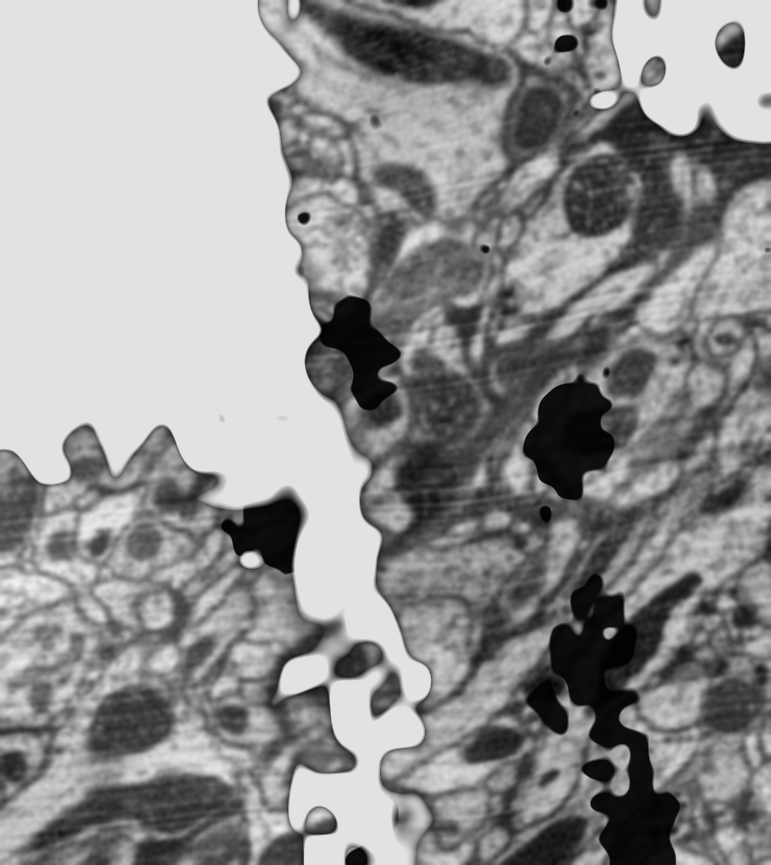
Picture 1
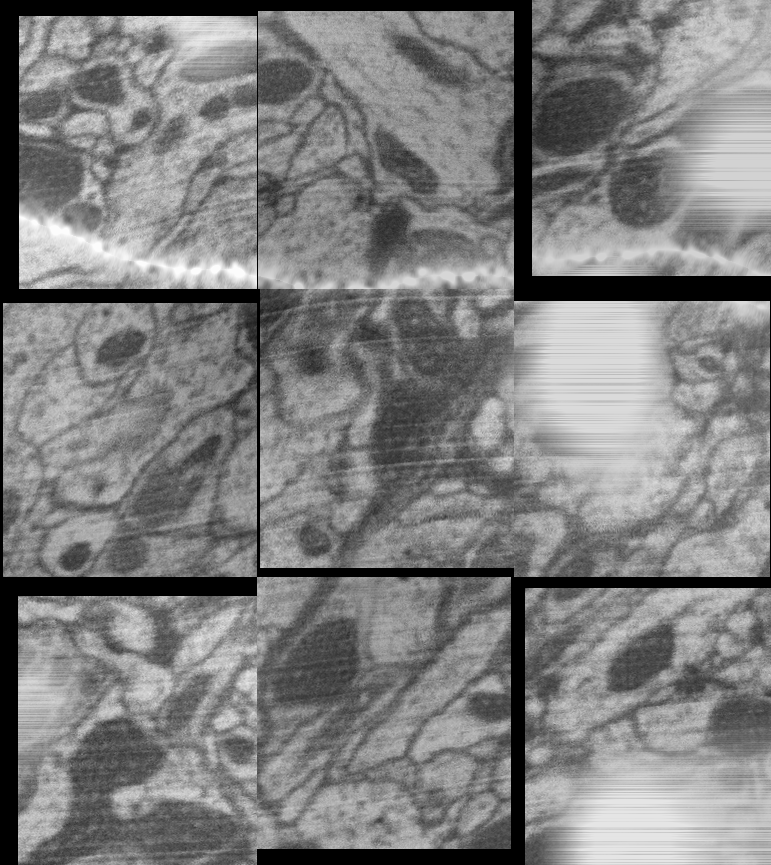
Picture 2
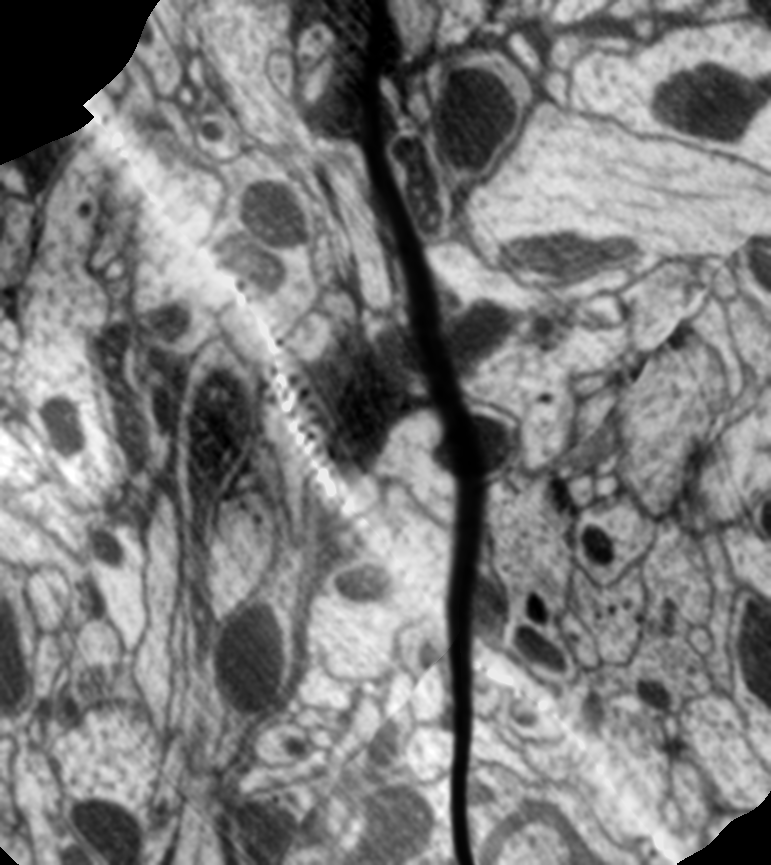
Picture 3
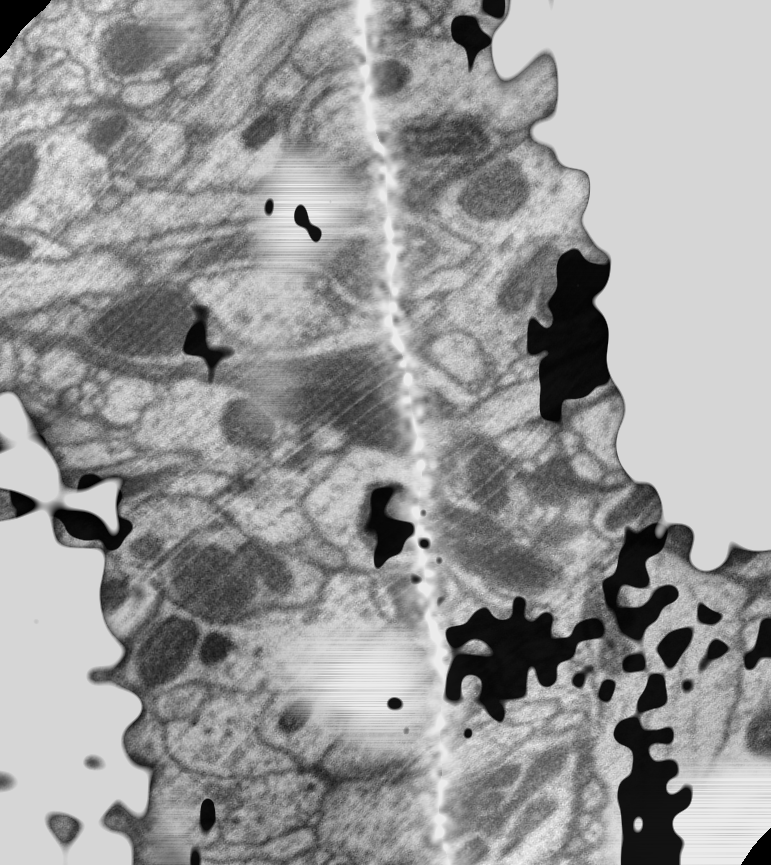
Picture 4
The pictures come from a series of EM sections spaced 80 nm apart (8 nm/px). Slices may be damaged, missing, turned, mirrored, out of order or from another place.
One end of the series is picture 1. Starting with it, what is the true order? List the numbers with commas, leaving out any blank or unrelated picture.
1, 2, 3, 4

